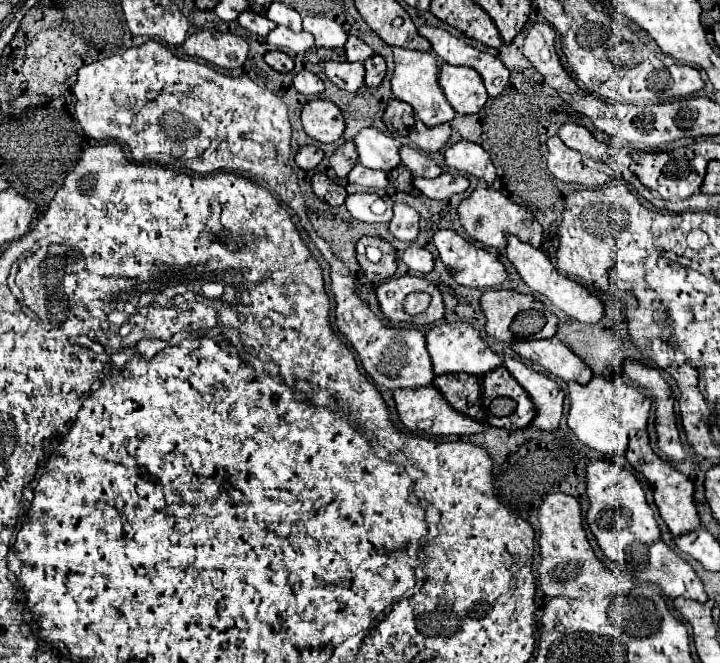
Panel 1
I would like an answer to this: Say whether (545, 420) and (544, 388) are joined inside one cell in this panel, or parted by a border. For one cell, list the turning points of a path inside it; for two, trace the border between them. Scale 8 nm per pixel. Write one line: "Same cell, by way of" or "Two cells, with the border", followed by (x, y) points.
Same cell, by way of (548, 404)

